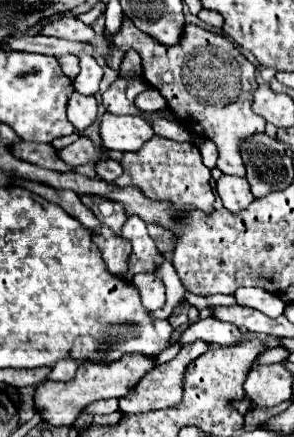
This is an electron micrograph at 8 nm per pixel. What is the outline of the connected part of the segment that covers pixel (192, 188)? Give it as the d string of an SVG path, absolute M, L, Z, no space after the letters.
M154 135L138 151L124 153L120 165L124 167L122 177L118 177L118 187L140 187L144 195L158 201L172 201L174 205L196 205L210 213L214 209L214 193L210 187L210 169L202 163L200 151L194 143L178 143Z

